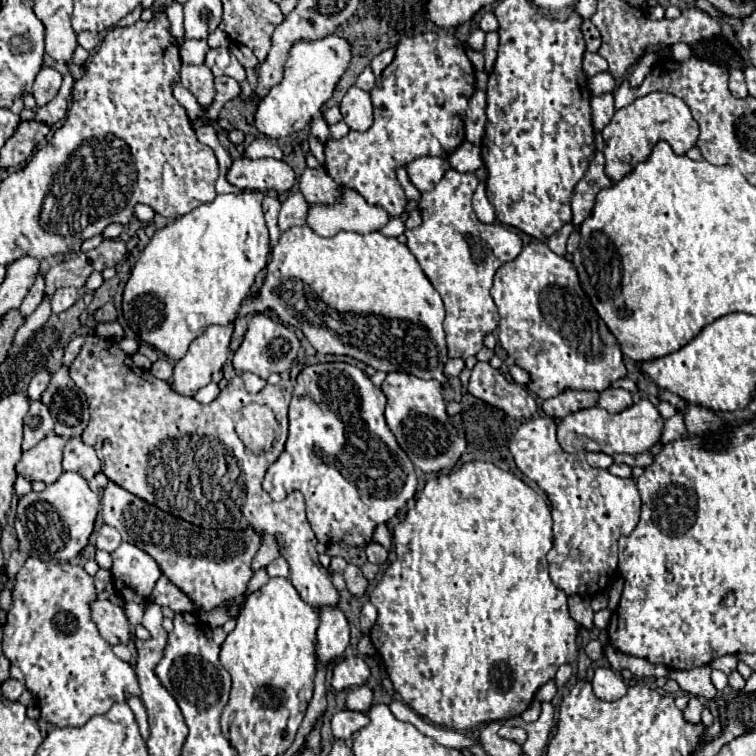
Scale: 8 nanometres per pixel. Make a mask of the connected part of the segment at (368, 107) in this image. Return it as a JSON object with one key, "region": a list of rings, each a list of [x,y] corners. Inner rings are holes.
{"region":[[[356,85],[348,89],[340,103],[344,123],[354,131],[366,131],[372,125],[372,101],[370,95]]]}

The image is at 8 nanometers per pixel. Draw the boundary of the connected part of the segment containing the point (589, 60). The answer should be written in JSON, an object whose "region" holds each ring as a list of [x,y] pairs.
{"region":[[[590,51],[584,53],[584,73],[588,75],[588,78],[596,73],[602,73],[606,69],[608,69],[608,63],[604,57],[600,57],[598,53],[590,53]]]}

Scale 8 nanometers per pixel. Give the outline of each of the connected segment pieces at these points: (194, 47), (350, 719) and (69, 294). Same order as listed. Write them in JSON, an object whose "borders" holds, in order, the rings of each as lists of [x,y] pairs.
{"borders":[[[[186,39],[180,45],[182,63],[188,63],[188,65],[200,65],[206,53],[208,53],[208,45],[204,39]]],[[[340,711],[332,717],[332,733],[336,739],[350,739],[358,729],[368,723],[368,715],[358,711]]],[[[60,287],[56,289],[54,297],[52,297],[52,313],[62,313],[66,311],[68,307],[74,305],[74,301],[78,299],[78,289],[74,287]]]]}

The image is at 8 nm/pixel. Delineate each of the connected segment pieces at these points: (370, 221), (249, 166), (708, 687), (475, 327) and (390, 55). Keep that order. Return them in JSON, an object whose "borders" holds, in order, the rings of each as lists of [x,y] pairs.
{"borders":[[[[342,187],[342,195],[334,203],[308,203],[306,225],[320,237],[332,237],[338,231],[372,233],[380,231],[390,221],[390,215],[380,205],[368,205],[366,199]]],[[[240,157],[232,161],[226,179],[228,183],[240,189],[284,193],[294,185],[296,173],[284,161],[276,161],[276,159],[252,161],[248,157]]],[[[702,665],[690,671],[670,671],[668,679],[674,679],[688,695],[702,695],[708,701],[716,701],[718,693],[710,681],[710,667]]],[[[448,169],[440,183],[428,191],[422,193],[422,199],[418,203],[418,209],[422,213],[422,225],[414,229],[406,229],[406,239],[408,239],[408,249],[410,253],[418,259],[422,271],[434,285],[434,289],[440,293],[444,307],[446,307],[446,319],[444,319],[444,331],[446,331],[446,345],[448,345],[448,355],[450,357],[460,357],[466,359],[470,355],[476,355],[482,349],[484,335],[494,331],[498,327],[500,315],[498,309],[490,297],[490,287],[492,287],[492,277],[498,267],[504,263],[516,259],[524,247],[522,237],[502,225],[486,225],[480,223],[478,217],[472,211],[472,193],[478,185],[478,179],[474,173],[460,175],[458,171]]],[[[386,49],[386,51],[382,51],[380,55],[376,55],[376,57],[372,59],[372,63],[370,63],[374,75],[380,75],[380,73],[384,71],[384,67],[388,67],[388,65],[392,63],[392,59],[394,59],[394,49]]]]}

